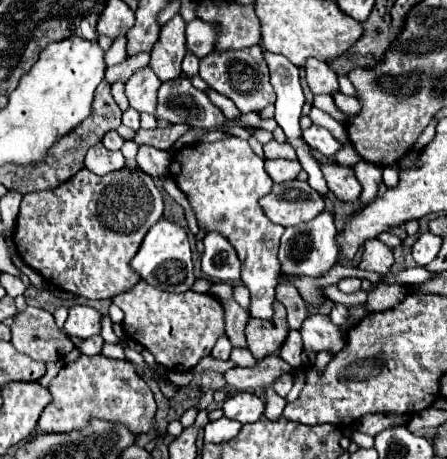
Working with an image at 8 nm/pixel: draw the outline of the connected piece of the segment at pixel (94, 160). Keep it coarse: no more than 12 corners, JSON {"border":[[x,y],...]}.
{"border":[[101,142],[89,148],[85,168],[105,176],[125,166],[121,150],[105,150]]}

